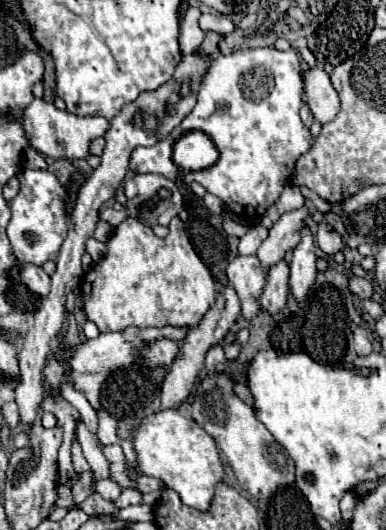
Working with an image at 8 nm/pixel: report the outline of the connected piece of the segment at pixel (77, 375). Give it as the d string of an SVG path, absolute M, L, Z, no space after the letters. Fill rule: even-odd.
M128 327L124 331L114 331L114 333L100 333L98 339L92 339L92 341L86 341L82 345L76 345L76 355L72 357L70 361L70 367L72 367L72 373L66 377L64 375L64 369L66 365L60 365L56 361L48 361L46 363L46 369L44 369L44 383L50 383L54 387L58 387L64 379L70 379L74 383L74 387L78 391L82 391L90 405L100 411L102 405L100 405L100 387L104 383L104 379L114 371L114 369L120 369L120 367L128 367L134 363L134 347L142 347L142 343L146 343L146 339L178 339L182 341L184 335L188 333L190 329L186 327L160 327L160 329L138 329L138 327Z

